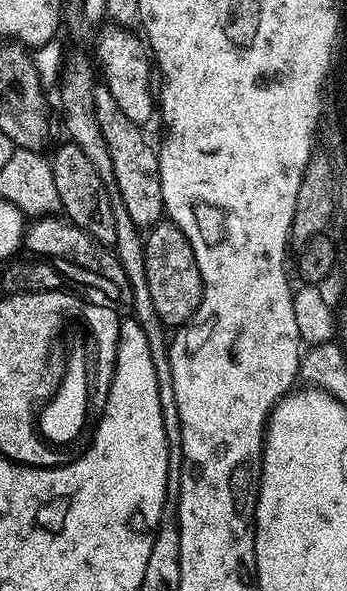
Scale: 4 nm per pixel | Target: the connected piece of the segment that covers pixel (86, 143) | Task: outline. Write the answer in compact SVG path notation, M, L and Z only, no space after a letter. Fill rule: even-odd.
M84 64L74 67L70 72L65 71L61 77L58 91L60 90L60 104L64 116L64 126L66 135L76 146L82 148L82 152L89 157L90 162L98 171L103 186L106 188L107 195L110 196L110 204L113 209L115 220L115 240L112 243L113 250L122 264L123 272L131 286L132 316L142 328L142 332L149 341L151 360L154 362L155 376L158 377L158 396L159 404L162 407L163 427L167 438L167 488L170 492L178 492L181 488L181 468L182 468L182 430L181 420L178 417L178 404L174 395L173 373L169 362L170 338L167 327L161 317L154 311L154 300L151 299L150 286L146 279L145 248L144 236L141 229L134 224L130 218L130 212L126 209L126 204L122 203L122 194L118 189L117 180L114 177L113 160L110 159L109 148L106 140L102 139L101 128L98 126L97 113L94 112L93 88L96 79L91 70Z

